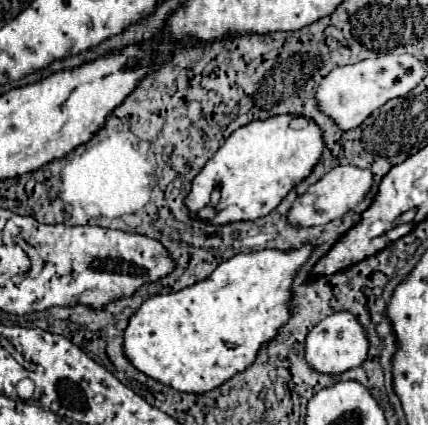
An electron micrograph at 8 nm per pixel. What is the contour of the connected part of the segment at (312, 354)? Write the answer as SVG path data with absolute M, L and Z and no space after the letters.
M336 312L324 318L318 326L314 326L314 330L310 330L306 338L306 360L318 372L340 374L360 366L368 356L368 348L370 348L370 342L358 318L352 312Z

